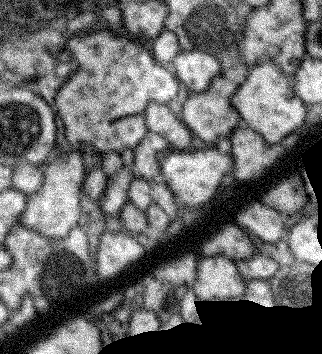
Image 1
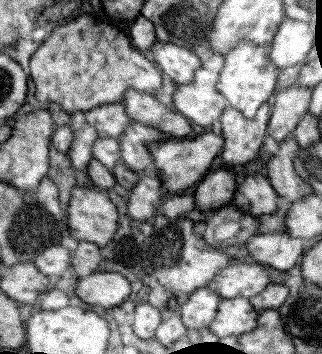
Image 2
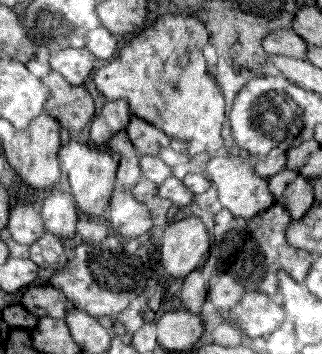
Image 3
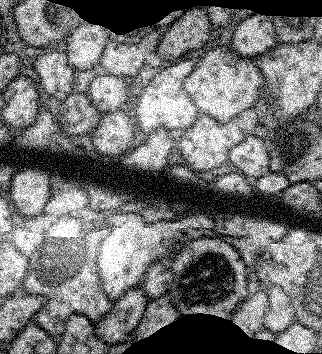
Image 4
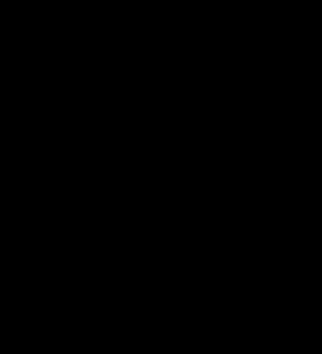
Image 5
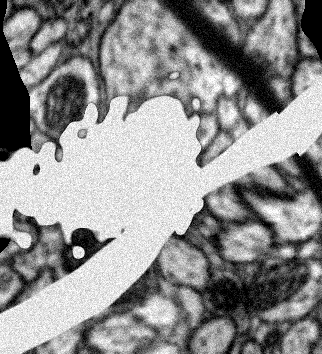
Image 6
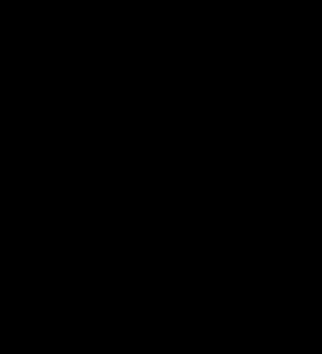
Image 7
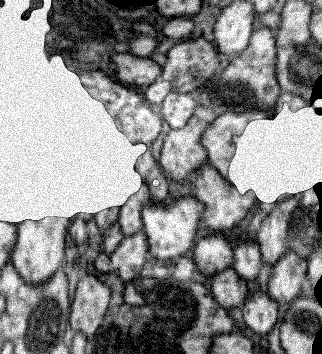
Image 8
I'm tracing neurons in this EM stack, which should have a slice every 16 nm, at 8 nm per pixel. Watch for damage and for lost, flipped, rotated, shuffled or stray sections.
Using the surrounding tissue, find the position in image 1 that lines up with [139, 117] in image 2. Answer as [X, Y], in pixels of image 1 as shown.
[154, 127]

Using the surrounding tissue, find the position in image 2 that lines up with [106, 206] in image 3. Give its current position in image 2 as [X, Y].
[163, 185]

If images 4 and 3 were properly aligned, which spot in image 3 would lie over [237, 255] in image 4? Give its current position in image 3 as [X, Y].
[243, 92]

